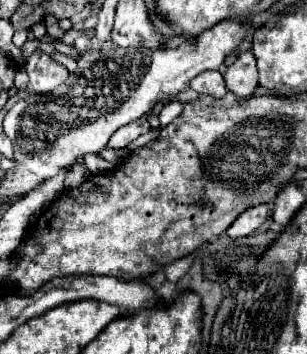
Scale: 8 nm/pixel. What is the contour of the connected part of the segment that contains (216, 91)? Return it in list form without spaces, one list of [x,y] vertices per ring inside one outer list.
[[[205,71],[199,73],[193,81],[191,81],[191,89],[197,91],[199,95],[211,95],[211,97],[225,97],[227,89],[225,89],[225,79],[221,75],[221,71]]]

